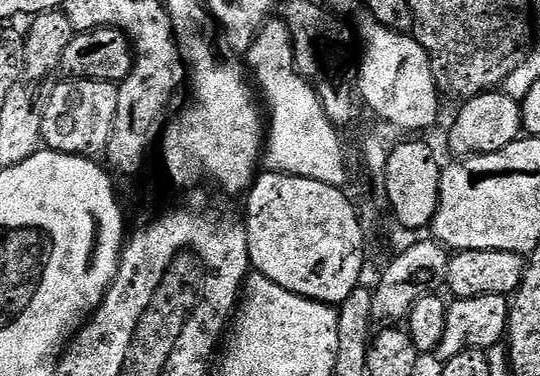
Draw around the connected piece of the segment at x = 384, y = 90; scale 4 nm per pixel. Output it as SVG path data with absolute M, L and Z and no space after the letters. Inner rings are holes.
M362 16L361 25L357 28L361 35L361 68L359 64L355 72L355 88L360 99L364 107L366 104L378 116L378 121L409 132L405 134L421 134L424 128L436 122L441 112L442 97L433 77L429 56L412 35L391 30L374 16Z

